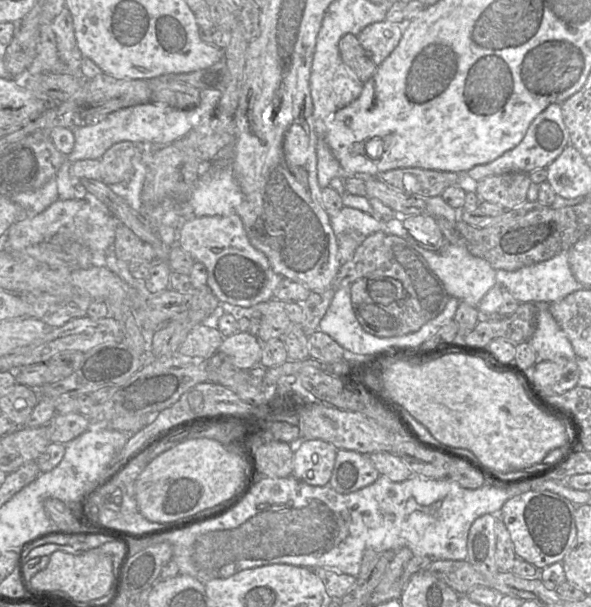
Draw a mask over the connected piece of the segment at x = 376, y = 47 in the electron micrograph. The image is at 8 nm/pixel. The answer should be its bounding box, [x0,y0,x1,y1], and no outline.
[357,20,405,66]

